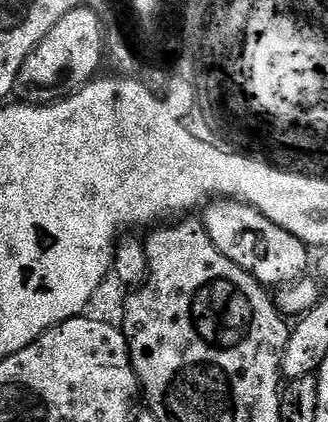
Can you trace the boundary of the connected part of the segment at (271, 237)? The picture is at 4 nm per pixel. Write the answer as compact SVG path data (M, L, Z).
M212 201L203 208L203 211L204 232L210 237L210 241L214 241L216 248L226 257L230 257L230 261L234 261L234 265L246 269L246 273L253 275L256 280L264 284L265 288L280 289L298 279L305 278L307 271L304 270L307 267L309 270L310 267L308 244L303 243L298 237L294 237L294 233L290 233L274 221L270 221L257 207L251 207L249 203L243 201Z

